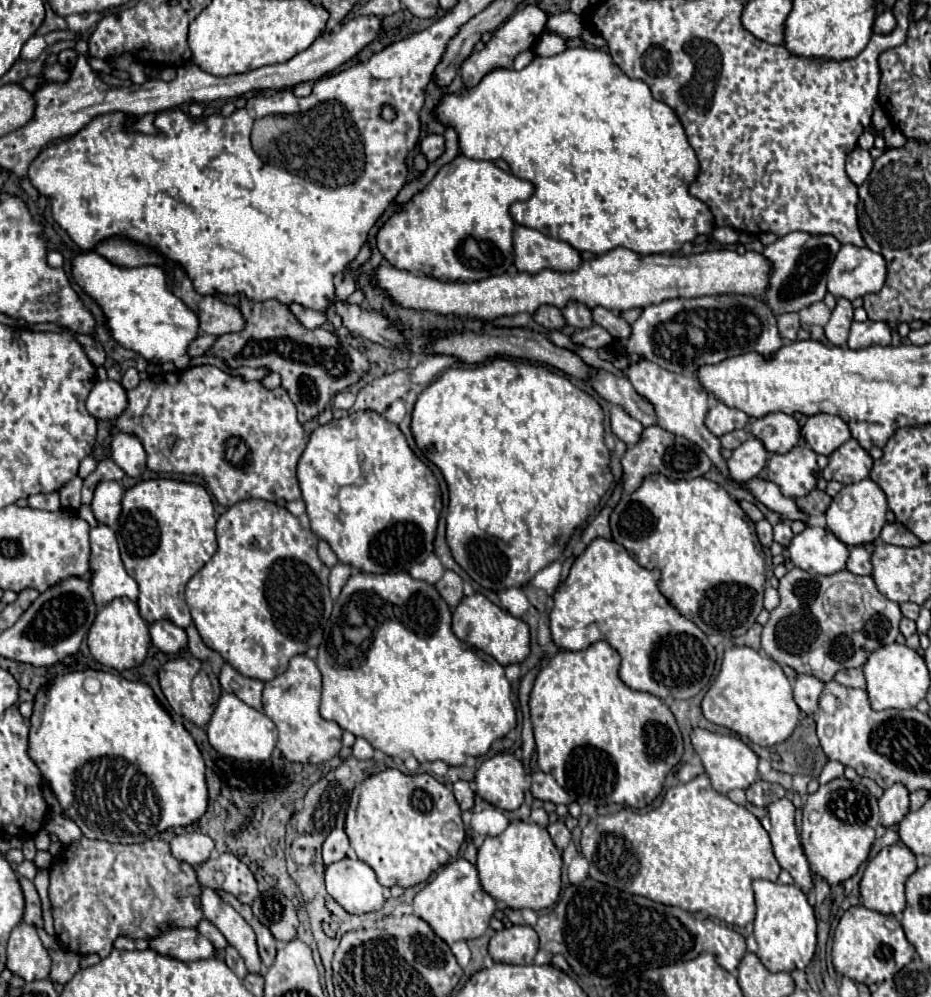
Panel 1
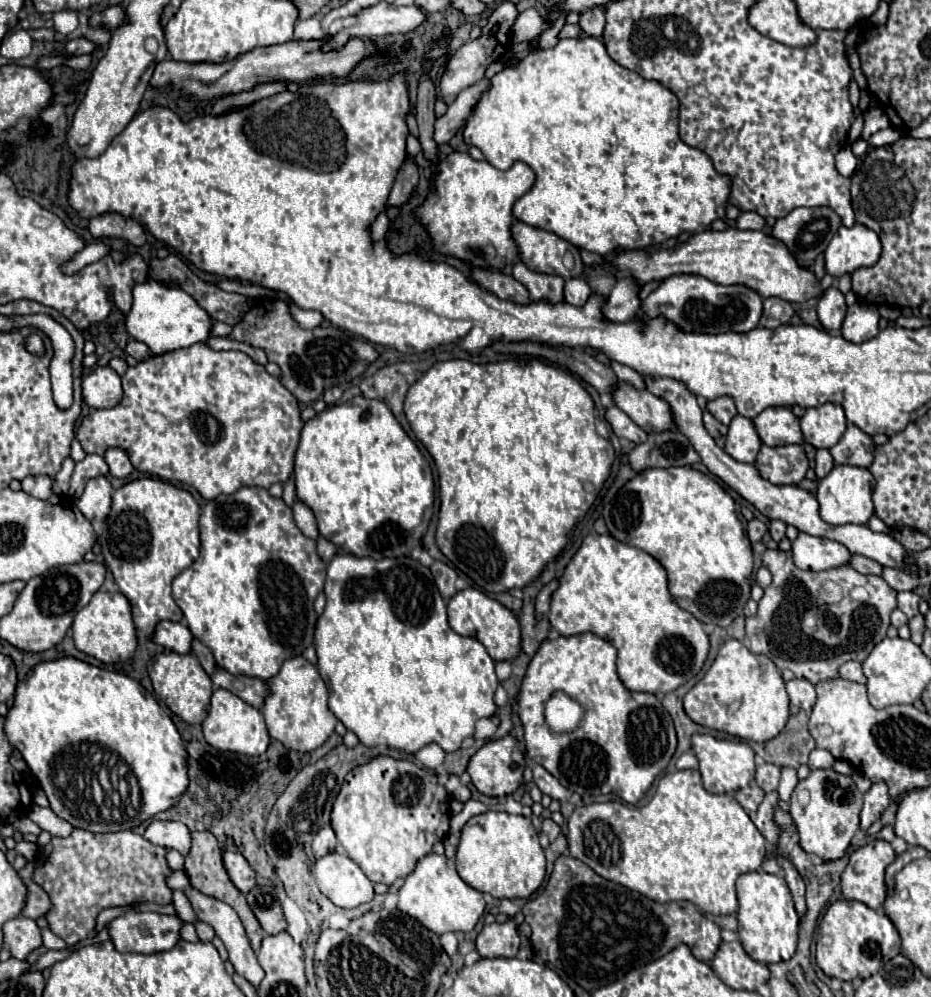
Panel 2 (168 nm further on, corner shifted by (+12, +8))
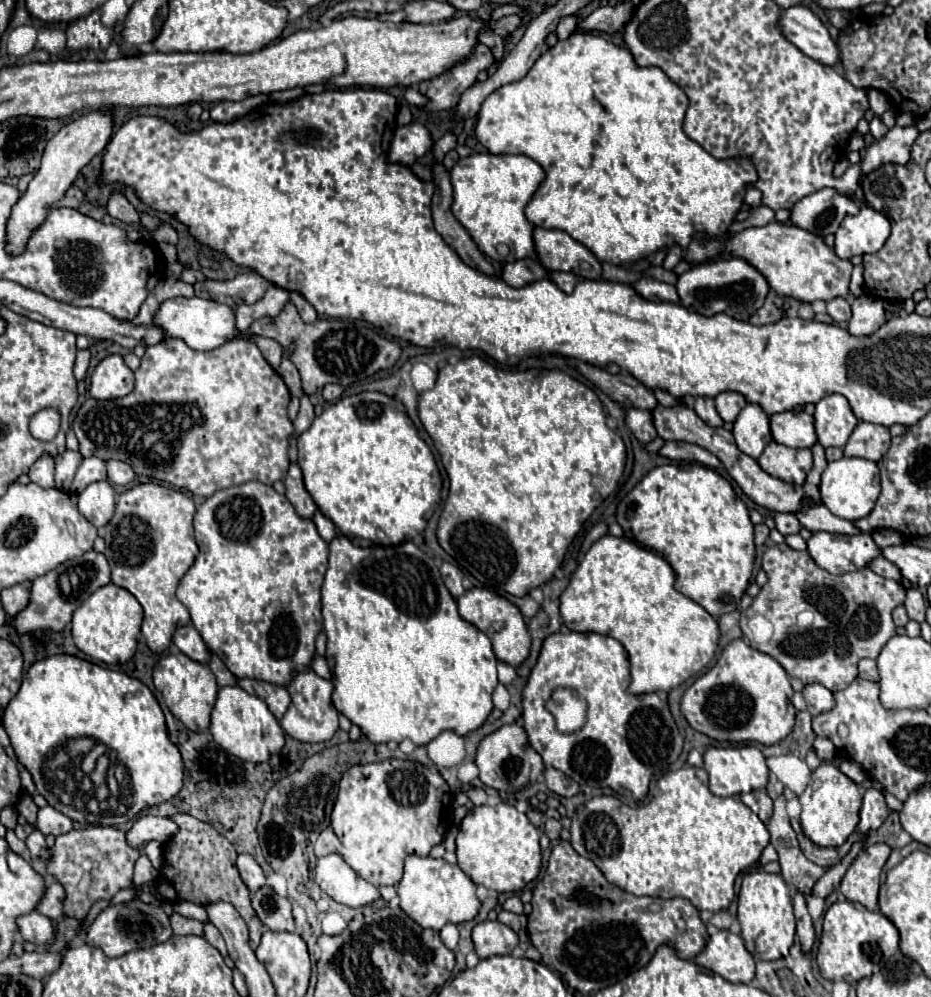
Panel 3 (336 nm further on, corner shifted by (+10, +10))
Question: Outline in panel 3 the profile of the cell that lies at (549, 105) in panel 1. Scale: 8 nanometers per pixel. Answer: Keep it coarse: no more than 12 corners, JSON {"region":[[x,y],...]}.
{"region":[[571,34],[481,106],[545,180],[525,206],[601,262],[729,230],[749,158],[685,92]]}

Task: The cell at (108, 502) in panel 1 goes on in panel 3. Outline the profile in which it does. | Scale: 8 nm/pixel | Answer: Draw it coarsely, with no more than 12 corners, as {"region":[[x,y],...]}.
{"region":[[107,480],[79,494],[79,512],[103,528],[115,510]]}

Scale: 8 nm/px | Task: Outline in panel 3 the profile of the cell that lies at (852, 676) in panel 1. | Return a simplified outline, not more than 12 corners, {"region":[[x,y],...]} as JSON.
{"region":[[863,658],[859,662],[859,676],[877,680],[875,660]]}

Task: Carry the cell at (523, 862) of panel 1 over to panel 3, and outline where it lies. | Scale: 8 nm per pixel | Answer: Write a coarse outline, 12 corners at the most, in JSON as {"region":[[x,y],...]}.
{"region":[[507,802],[475,806],[457,866],[521,892],[541,870],[539,830]]}

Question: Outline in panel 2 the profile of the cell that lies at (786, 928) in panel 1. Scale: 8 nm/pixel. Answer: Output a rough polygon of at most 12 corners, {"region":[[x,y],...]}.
{"region":[[781,876],[737,878],[739,940],[763,964],[789,960],[799,916]]}

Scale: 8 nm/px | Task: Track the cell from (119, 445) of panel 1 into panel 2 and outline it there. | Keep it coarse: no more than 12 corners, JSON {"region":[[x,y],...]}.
{"region":[[109,448],[105,460],[113,478],[127,478],[133,472],[129,456]]}

